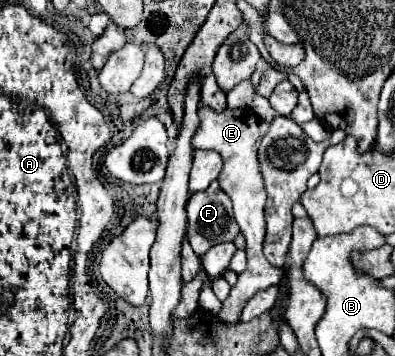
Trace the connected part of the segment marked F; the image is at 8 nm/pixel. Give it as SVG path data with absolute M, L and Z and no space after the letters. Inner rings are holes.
M212 181L208 189L194 193L186 205L188 211L188 239L198 257L202 257L212 245L234 241L240 233L234 221L232 201L220 189L218 181Z

